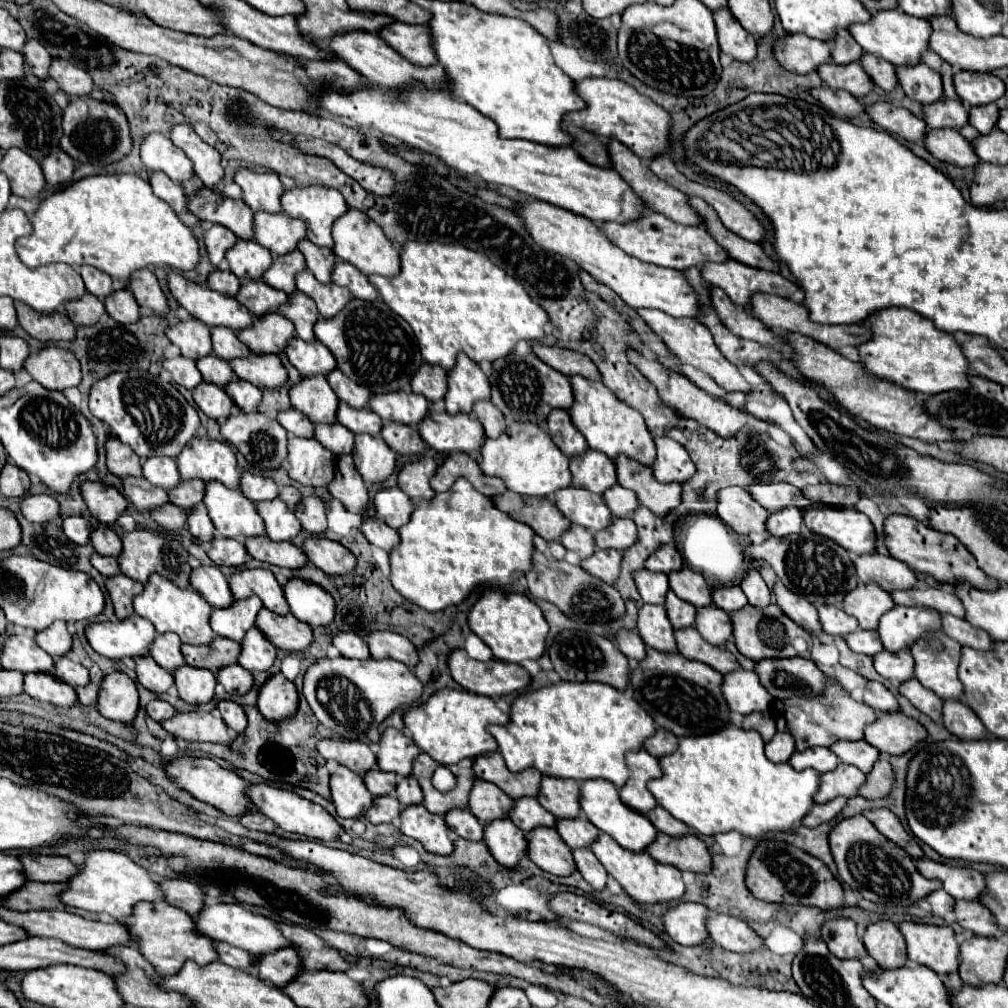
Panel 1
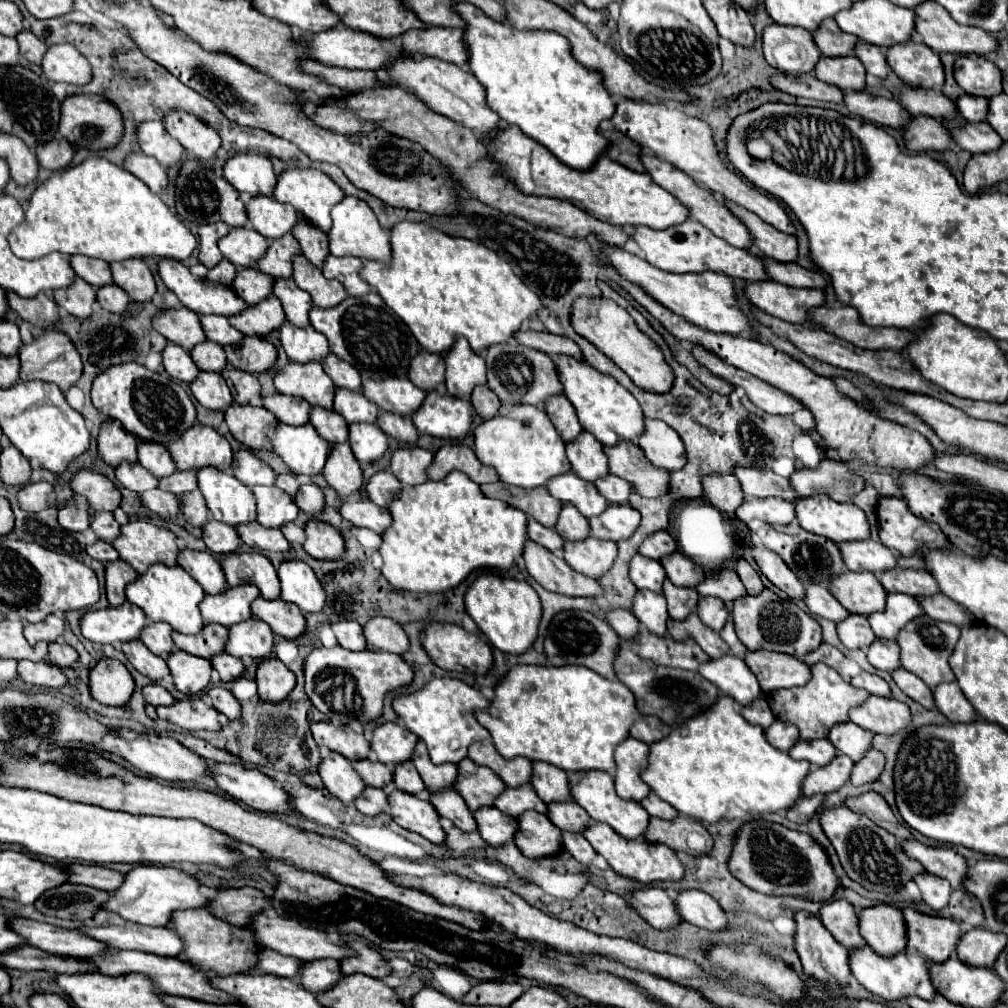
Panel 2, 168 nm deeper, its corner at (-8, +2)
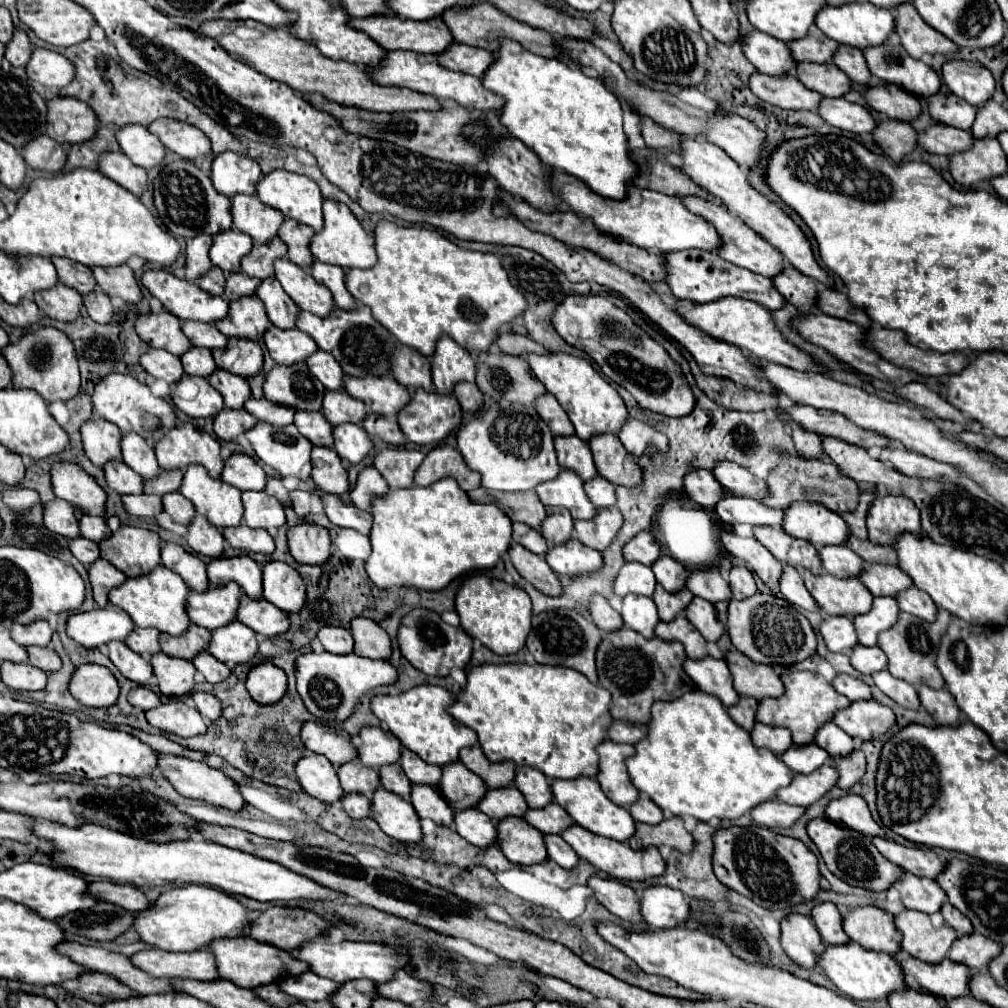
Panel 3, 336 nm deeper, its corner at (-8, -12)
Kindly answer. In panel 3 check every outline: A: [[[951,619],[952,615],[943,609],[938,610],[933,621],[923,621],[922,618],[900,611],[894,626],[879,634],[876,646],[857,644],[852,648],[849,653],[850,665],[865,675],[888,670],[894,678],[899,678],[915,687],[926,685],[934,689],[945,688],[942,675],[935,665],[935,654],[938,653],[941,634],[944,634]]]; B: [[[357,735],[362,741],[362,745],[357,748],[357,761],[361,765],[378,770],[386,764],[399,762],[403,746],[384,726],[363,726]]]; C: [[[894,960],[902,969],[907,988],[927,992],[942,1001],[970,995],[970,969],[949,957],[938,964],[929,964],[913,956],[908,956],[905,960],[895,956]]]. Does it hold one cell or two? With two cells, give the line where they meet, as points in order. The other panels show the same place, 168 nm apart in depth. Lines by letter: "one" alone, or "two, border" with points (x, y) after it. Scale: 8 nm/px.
A: two, border (877, 644), (877, 647), (886, 657), (885, 669)
B: one
C: one

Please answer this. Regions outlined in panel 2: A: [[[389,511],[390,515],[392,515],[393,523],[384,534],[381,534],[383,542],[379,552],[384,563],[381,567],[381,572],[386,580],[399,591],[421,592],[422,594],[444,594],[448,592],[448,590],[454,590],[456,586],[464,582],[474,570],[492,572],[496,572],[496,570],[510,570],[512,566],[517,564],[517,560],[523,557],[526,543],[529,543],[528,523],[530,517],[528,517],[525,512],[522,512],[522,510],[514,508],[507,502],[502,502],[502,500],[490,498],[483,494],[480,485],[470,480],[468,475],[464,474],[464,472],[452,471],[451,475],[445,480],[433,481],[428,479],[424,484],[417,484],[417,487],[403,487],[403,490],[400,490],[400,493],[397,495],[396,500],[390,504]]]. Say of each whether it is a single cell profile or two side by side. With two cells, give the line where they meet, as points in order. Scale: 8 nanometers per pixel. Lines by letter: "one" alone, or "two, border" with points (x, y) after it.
A: one

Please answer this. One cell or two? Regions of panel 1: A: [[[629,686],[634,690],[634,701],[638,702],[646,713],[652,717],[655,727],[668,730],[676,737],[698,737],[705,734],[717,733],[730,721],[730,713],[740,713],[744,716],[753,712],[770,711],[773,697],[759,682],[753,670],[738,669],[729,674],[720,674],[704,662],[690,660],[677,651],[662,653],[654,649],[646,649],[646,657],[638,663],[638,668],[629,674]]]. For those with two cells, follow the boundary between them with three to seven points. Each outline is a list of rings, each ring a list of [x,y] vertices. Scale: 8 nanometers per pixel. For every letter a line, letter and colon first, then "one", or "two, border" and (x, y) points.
A: two, border (723, 675), (720, 685), (721, 695), (731, 711)

